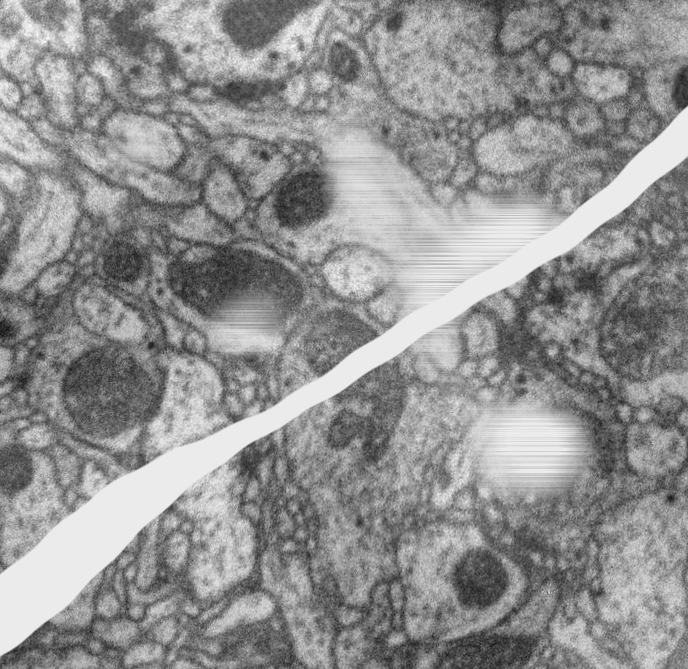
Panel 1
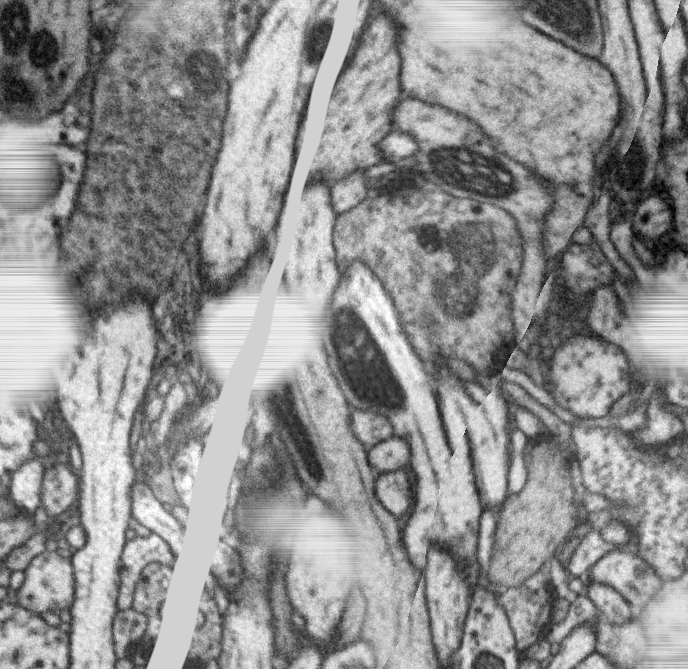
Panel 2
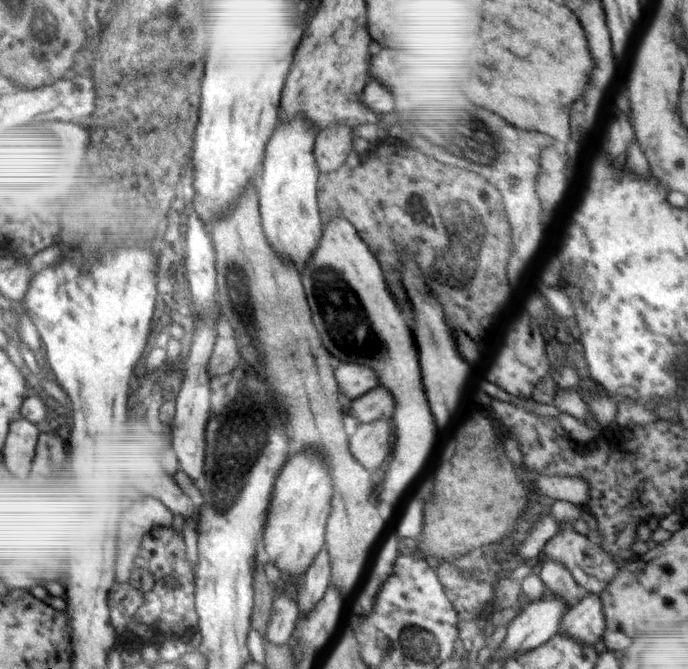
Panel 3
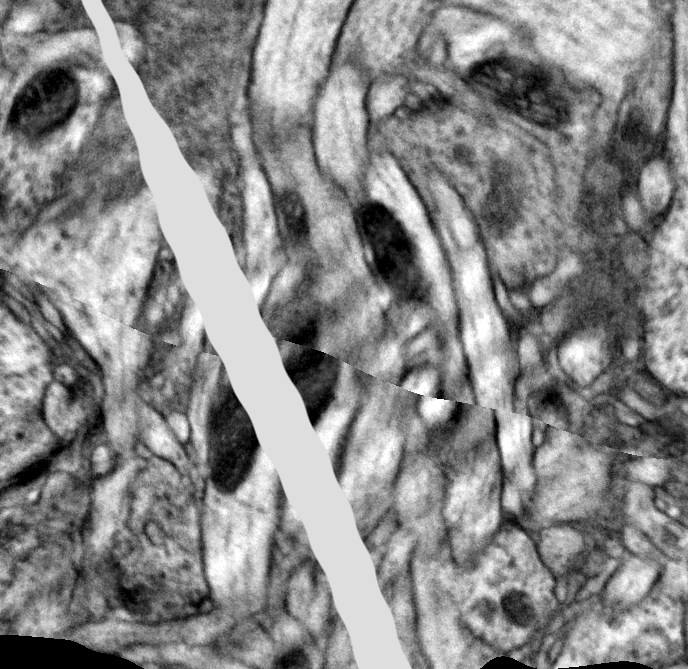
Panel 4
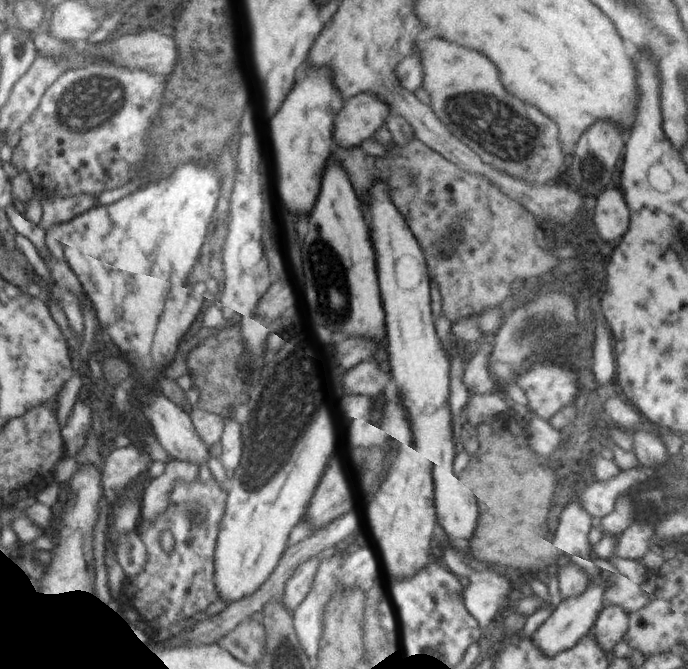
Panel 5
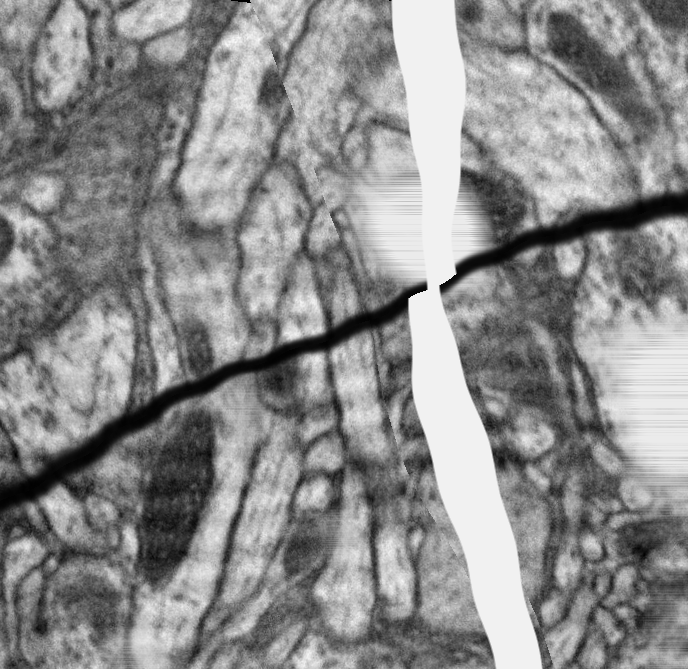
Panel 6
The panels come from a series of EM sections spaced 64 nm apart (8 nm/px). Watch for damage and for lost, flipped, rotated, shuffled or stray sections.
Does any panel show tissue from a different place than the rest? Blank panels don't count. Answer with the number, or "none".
1

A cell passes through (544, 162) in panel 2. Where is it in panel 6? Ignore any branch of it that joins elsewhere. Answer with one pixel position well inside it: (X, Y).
(542, 132)

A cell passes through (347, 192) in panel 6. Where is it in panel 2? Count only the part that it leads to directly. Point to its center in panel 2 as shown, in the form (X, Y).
(348, 193)

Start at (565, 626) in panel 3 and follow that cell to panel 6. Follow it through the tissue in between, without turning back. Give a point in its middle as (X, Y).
(595, 656)

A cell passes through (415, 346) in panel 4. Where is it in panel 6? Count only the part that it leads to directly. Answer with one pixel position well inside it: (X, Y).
(329, 453)

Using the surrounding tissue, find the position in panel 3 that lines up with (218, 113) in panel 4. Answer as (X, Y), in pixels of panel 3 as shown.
(167, 159)

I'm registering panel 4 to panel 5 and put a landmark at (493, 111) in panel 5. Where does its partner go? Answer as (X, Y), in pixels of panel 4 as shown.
(528, 76)

